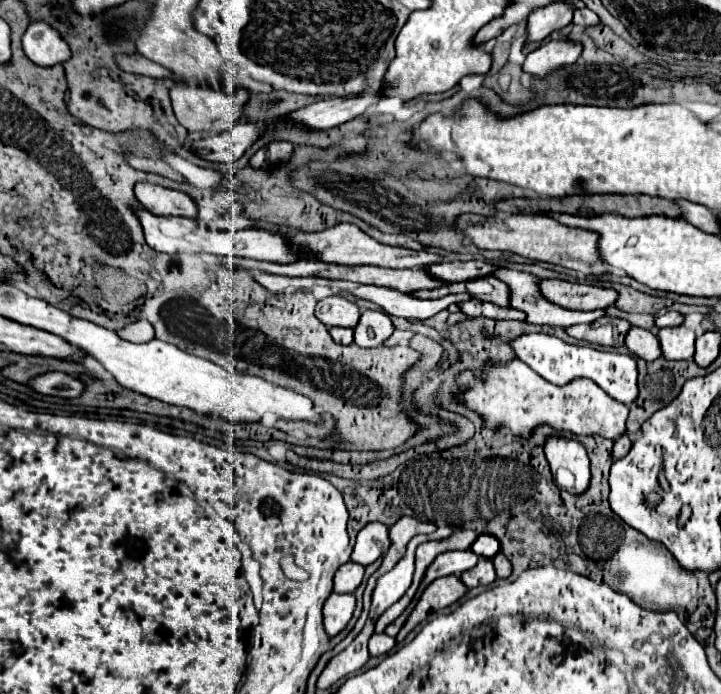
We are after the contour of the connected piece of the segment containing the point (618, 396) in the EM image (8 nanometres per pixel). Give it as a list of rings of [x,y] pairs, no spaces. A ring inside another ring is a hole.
[[[526,334],[520,336],[512,342],[512,348],[516,356],[528,364],[536,374],[540,374],[544,380],[564,386],[572,382],[572,378],[590,378],[594,380],[606,394],[610,394],[614,400],[620,400],[624,404],[632,404],[638,396],[638,370],[636,370],[636,360],[626,354],[616,354],[616,352],[604,352],[596,350],[592,346],[574,346],[566,344],[556,336],[548,334]]]

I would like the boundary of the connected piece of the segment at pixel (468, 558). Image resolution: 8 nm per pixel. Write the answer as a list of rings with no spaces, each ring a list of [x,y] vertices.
[[[472,550],[444,552],[444,554],[436,556],[436,560],[428,566],[426,576],[422,578],[422,588],[428,586],[430,582],[434,582],[436,578],[442,578],[442,576],[450,576],[450,574],[460,576],[462,572],[470,570],[476,562],[478,562],[478,556]]]

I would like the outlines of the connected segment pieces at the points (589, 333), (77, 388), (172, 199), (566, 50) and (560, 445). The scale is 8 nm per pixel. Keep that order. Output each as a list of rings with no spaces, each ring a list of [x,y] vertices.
[[[602,316],[600,320],[594,320],[592,324],[578,324],[578,326],[566,328],[566,334],[576,340],[590,342],[590,344],[624,346],[624,336],[628,330],[630,330],[628,320]]]
[[[46,372],[42,376],[32,378],[30,388],[44,396],[56,396],[56,398],[76,398],[82,394],[82,382],[74,380],[72,376],[64,372]]]
[[[138,182],[134,186],[134,194],[138,202],[156,216],[196,218],[198,214],[194,200],[180,190],[164,188],[160,184],[150,184],[150,182]]]
[[[550,40],[526,56],[522,70],[526,74],[532,74],[532,76],[538,76],[540,80],[544,80],[544,76],[550,76],[552,72],[560,70],[562,66],[574,64],[578,60],[580,52],[582,52],[582,46],[574,44],[572,40],[568,40],[568,42]]]
[[[550,436],[544,442],[555,484],[572,494],[582,494],[590,482],[590,460],[578,440]]]

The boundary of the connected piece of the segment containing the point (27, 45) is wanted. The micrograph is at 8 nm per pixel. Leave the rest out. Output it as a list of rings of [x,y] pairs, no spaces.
[[[32,22],[28,26],[26,34],[22,36],[22,48],[24,54],[42,68],[64,64],[70,58],[68,44],[46,22]]]

